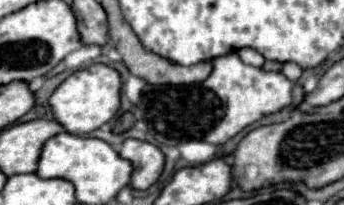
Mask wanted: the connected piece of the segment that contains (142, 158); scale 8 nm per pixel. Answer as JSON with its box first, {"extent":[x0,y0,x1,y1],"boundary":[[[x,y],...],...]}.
{"extent":[119,139,165,189],"boundary":[[[127,139],[119,147],[119,155],[123,159],[131,161],[135,167],[133,177],[131,177],[133,189],[149,189],[159,179],[159,175],[163,173],[165,157],[163,157],[159,147],[155,147],[147,141]]]}

